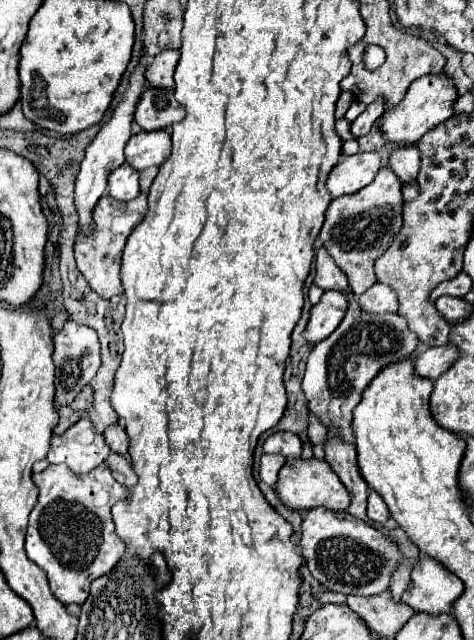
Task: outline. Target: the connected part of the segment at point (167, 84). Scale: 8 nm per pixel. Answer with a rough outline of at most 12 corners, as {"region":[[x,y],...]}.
{"region":[[164,50],[146,68],[156,88],[174,88],[178,50]]}

